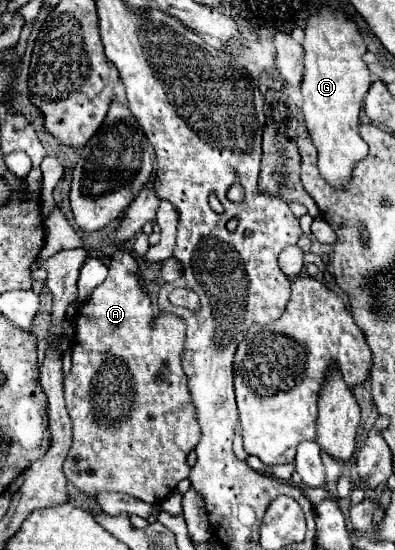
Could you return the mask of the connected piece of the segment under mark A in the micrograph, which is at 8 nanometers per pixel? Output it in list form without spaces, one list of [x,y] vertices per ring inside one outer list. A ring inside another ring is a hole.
[[[118,250],[112,256],[108,278],[78,310],[72,368],[64,378],[66,408],[74,424],[74,442],[64,462],[64,474],[88,496],[110,490],[158,504],[176,490],[180,480],[190,476],[186,456],[200,440],[200,426],[196,424],[196,410],[180,364],[186,340],[184,320],[170,312],[154,310],[148,294],[140,290],[138,278],[138,260],[130,252]]]

